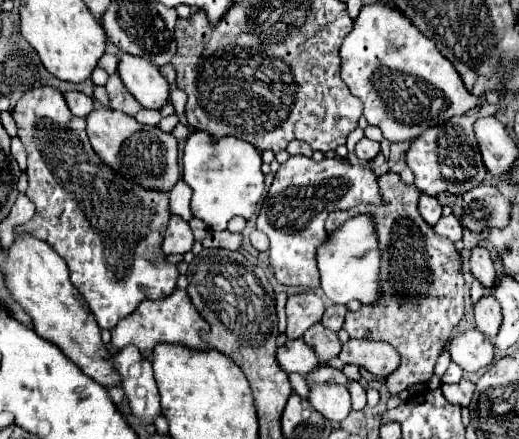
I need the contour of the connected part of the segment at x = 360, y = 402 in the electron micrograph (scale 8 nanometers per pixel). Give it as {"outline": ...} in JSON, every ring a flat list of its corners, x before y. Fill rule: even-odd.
{"outline":[[351,382,349,392,351,392,351,404,353,404,353,410,363,410,365,404,367,404,367,398,365,398,365,390,361,388,361,384,359,384,359,382]]}

